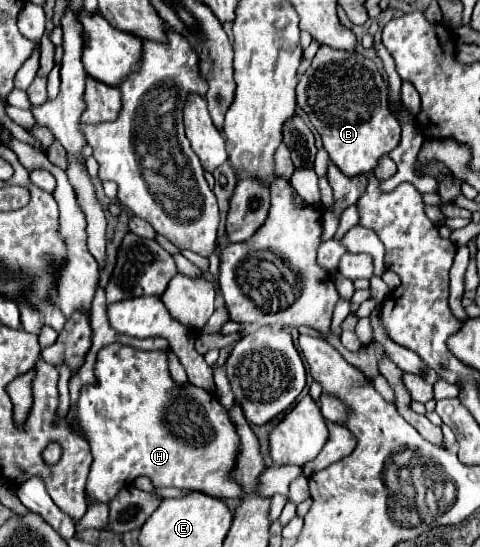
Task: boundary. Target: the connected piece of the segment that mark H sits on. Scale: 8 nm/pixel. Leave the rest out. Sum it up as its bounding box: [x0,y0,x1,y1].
[67,346,243,504]

